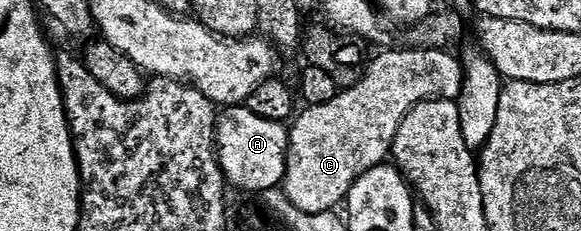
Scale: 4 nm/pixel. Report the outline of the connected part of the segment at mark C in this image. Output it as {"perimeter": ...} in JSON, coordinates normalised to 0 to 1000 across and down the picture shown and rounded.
{"perimeter":[[[711,199],[699,208],[685,208],[680,225],[664,225],[671,216],[652,221],[657,229],[654,229],[645,260],[639,255],[635,273],[632,273],[630,316],[623,325],[620,355],[613,355],[613,372],[587,385],[582,416],[571,424],[571,442],[558,442],[558,459],[527,459],[511,489],[509,515],[496,554],[499,610],[496,615],[496,649],[492,654],[492,762],[484,788],[484,810],[491,827],[492,861],[503,874],[503,892],[509,892],[509,909],[523,909],[530,926],[577,913],[577,905],[594,870],[597,840],[602,835],[606,805],[614,788],[620,762],[628,753],[633,736],[640,736],[651,710],[666,706],[668,680],[673,671],[678,632],[678,602],[688,563],[688,528],[695,528],[695,511],[714,459],[725,450],[728,433],[742,424],[787,437],[788,416],[793,407],[795,359],[800,346],[793,255],[790,255],[788,242],[781,247],[778,234],[780,221],[762,216],[759,208],[716,208]]]}

